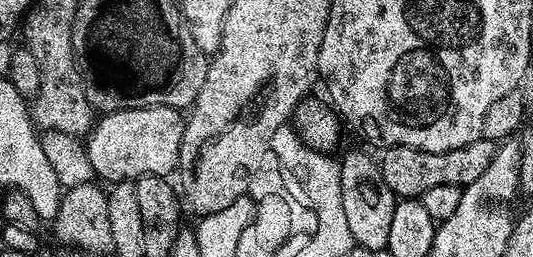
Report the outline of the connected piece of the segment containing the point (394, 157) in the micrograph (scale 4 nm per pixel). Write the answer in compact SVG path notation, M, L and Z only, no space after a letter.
M480 137L474 144L466 144L466 148L454 148L450 152L422 152L409 146L389 146L379 155L382 180L394 191L397 199L419 199L421 194L430 192L437 184L454 184L458 187L469 186L490 168L490 160L494 160L498 146L495 141Z

